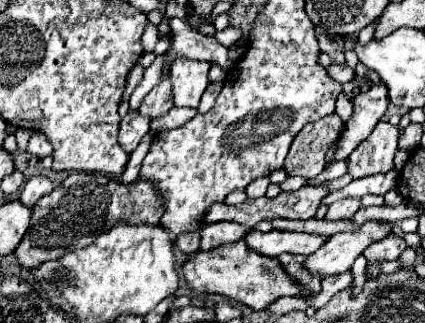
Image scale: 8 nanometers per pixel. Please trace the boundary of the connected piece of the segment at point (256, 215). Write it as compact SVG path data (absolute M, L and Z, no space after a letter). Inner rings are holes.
M307 186L295 192L281 192L277 198L255 198L255 200L245 200L243 204L237 206L227 206L227 204L215 204L211 206L205 222L221 222L221 220L229 220L229 222L239 222L243 226L255 226L261 220L277 220L277 218L287 218L287 220L309 220L315 216L317 208L321 206L321 200L327 196L327 188L325 186Z

